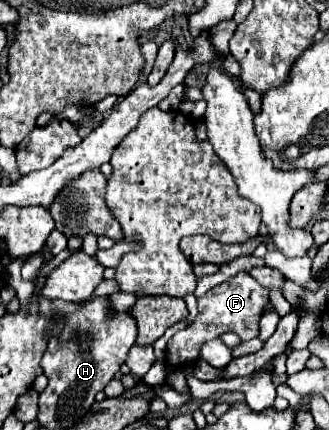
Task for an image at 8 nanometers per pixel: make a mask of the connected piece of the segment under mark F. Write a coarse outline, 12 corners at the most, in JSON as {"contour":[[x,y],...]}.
{"contour":[[245,271],[197,299],[191,325],[169,339],[165,365],[199,359],[227,331],[259,335],[269,291]]}

